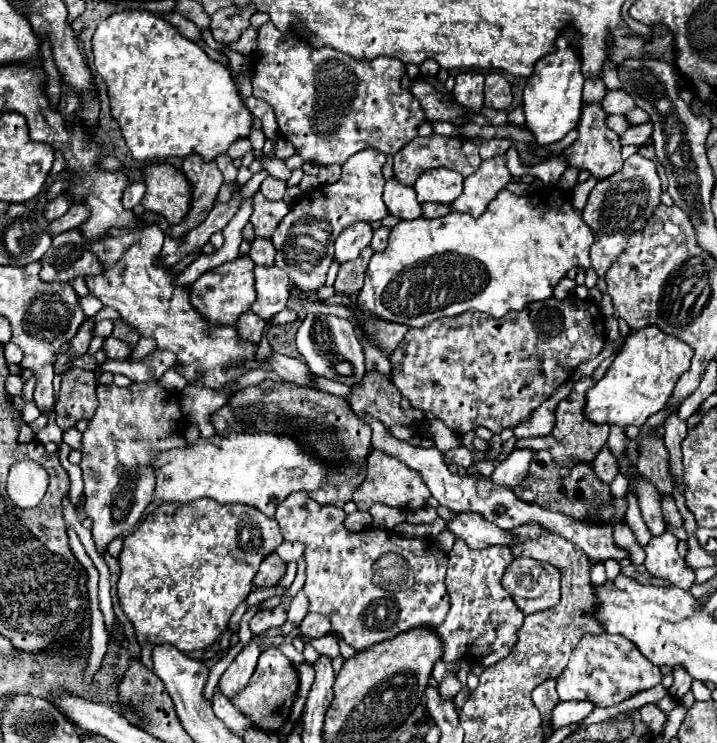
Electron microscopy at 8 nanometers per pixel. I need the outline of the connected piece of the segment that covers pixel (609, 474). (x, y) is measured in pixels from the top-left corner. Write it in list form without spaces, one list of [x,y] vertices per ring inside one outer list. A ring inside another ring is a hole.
[[[607,446],[601,448],[601,452],[595,456],[595,460],[591,462],[591,466],[595,468],[595,474],[603,480],[603,482],[611,482],[615,478],[615,474],[619,472],[619,464],[617,458],[611,456],[611,450]]]

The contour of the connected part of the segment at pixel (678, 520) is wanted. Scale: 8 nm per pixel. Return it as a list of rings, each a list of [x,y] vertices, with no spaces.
[[[673,498],[671,500],[663,500],[661,508],[663,508],[663,516],[665,516],[665,520],[667,520],[667,524],[671,528],[683,528],[683,518],[681,518],[681,514],[679,514]]]

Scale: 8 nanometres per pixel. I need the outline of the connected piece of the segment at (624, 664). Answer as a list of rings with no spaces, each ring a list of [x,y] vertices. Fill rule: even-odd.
[[[599,634],[599,636],[583,636],[583,640],[575,646],[575,652],[569,658],[567,668],[557,678],[557,694],[559,700],[589,700],[597,706],[613,706],[621,702],[633,692],[641,692],[653,688],[661,682],[659,666],[651,664],[631,640],[615,634]],[[623,646],[629,646],[623,652]]]

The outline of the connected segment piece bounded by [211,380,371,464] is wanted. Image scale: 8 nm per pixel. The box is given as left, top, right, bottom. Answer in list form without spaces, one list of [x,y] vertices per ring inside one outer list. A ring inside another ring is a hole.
[[[263,380],[257,386],[235,392],[235,396],[211,416],[211,422],[221,436],[231,432],[273,432],[293,436],[307,446],[307,452],[331,464],[337,464],[343,456],[361,464],[371,446],[371,430],[355,416],[345,398],[321,390],[295,388],[287,382]]]

